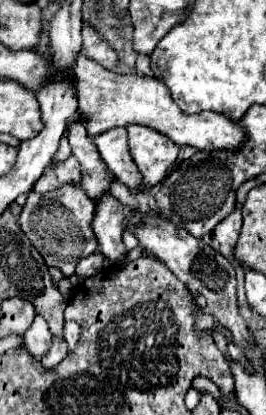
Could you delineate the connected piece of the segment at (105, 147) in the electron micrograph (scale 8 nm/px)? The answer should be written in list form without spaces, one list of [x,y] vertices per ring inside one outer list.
[[[125,128],[105,130],[93,142],[101,158],[105,160],[109,172],[115,174],[115,178],[121,180],[123,184],[139,188],[139,170],[135,168],[135,162],[127,152],[127,130]]]

